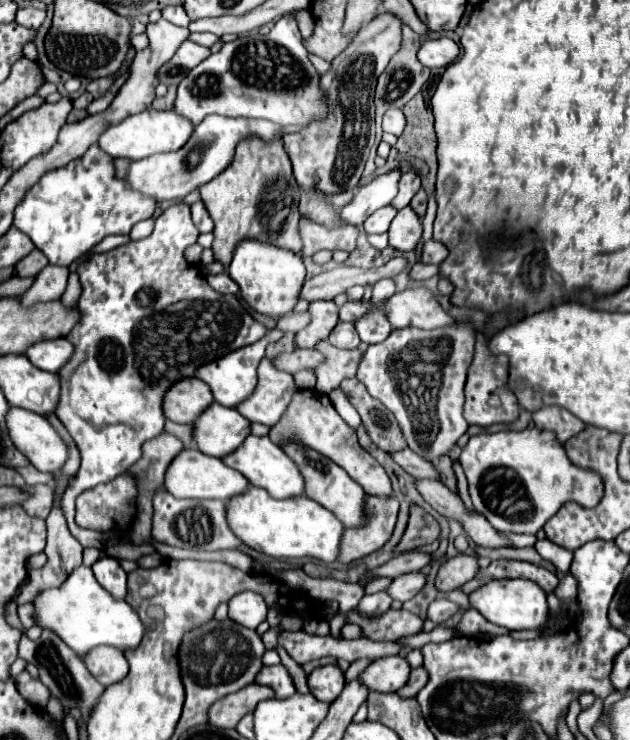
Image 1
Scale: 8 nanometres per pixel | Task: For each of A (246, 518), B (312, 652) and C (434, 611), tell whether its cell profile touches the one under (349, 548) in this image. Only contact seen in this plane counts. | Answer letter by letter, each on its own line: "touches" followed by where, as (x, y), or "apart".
A: touches (340, 545)
B: apart
C: apart

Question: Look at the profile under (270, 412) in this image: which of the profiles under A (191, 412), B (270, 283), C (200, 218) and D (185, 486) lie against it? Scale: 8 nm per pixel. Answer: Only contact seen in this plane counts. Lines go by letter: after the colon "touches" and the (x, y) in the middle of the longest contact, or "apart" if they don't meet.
A: apart
B: apart
C: apart
D: apart

